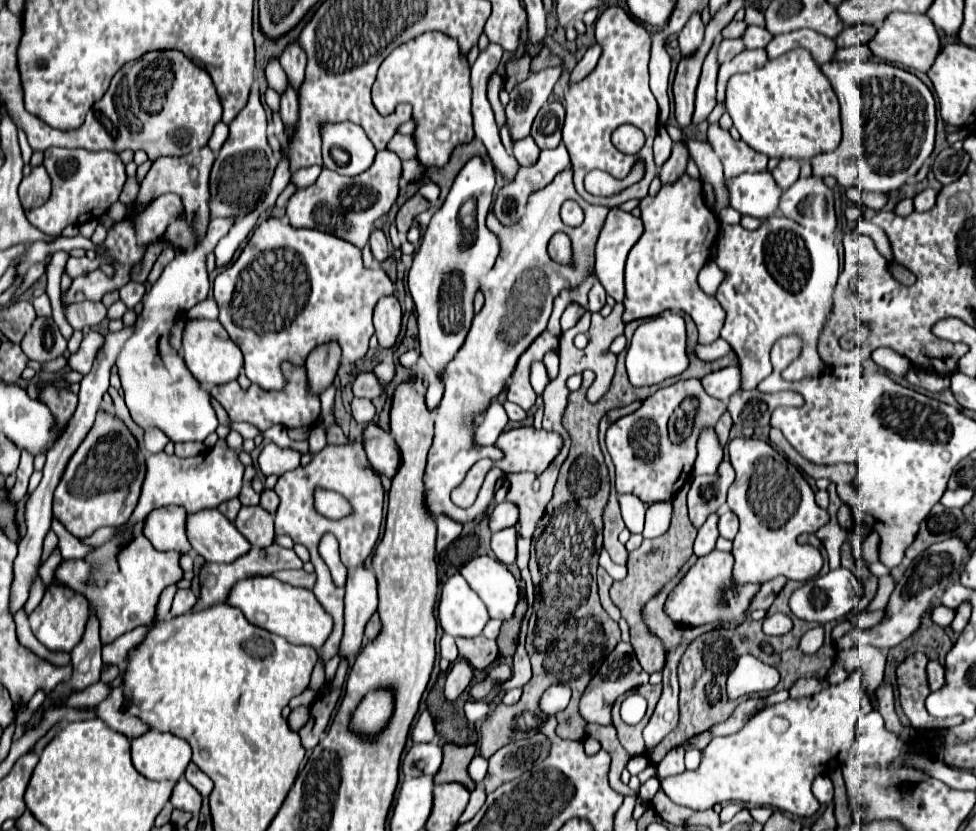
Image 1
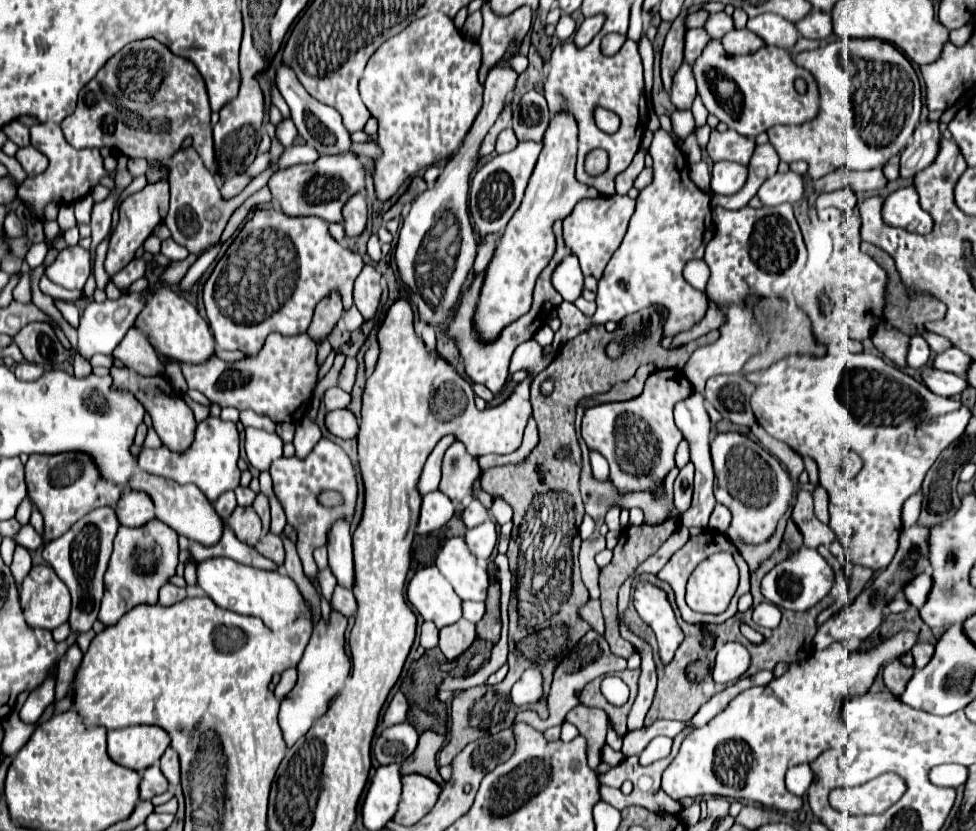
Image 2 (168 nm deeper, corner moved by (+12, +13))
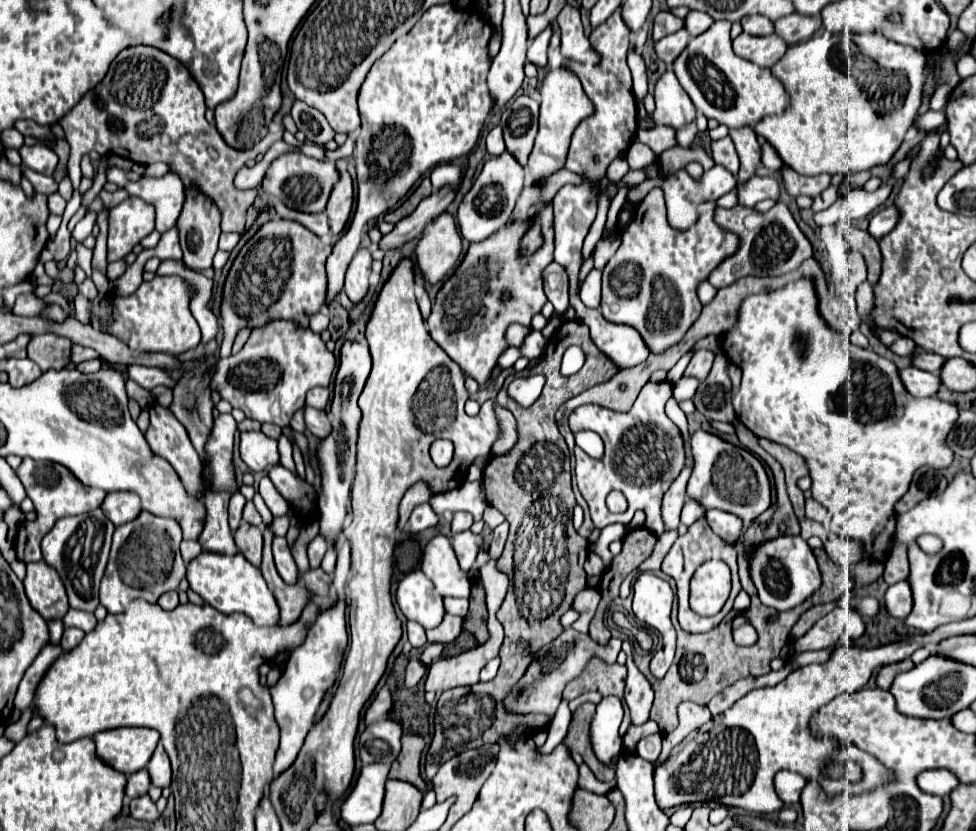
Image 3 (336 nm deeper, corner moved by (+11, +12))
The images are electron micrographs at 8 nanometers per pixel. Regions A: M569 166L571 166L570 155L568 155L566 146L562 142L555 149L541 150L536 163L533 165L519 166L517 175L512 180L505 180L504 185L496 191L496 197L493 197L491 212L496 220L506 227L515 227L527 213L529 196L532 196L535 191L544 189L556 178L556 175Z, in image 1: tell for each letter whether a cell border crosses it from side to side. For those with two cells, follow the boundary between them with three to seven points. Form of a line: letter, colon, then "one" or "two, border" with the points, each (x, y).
A: one

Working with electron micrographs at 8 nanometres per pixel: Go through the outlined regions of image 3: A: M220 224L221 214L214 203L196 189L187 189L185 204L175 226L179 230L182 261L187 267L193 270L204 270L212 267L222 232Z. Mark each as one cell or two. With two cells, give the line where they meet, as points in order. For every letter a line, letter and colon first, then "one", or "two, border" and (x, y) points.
A: one

